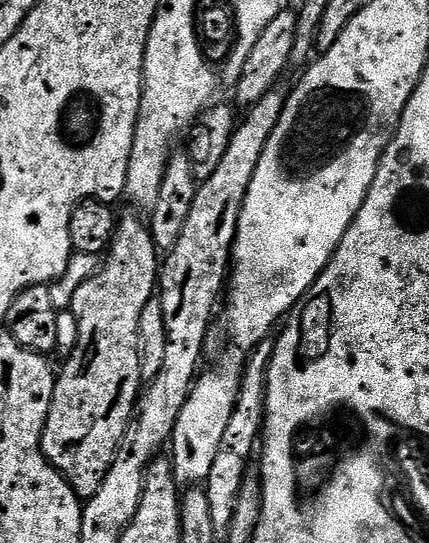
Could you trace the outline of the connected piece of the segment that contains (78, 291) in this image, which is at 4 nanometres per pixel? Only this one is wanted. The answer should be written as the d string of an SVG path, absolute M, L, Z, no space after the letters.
M128 216L119 221L116 225L116 233L112 239L112 244L108 247L106 255L103 257L104 265L101 266L100 272L93 274L89 280L84 280L72 292L72 312L76 315L76 349L72 352L72 357L64 364L64 369L59 369L56 376L56 389L52 395L52 405L48 411L48 421L44 427L44 437L40 443L40 449L44 452L44 457L48 459L48 463L54 465L61 474L68 479L68 485L76 491L81 501L87 502L91 500L94 494L98 494L98 490L102 486L102 482L106 478L106 474L110 470L110 466L116 457L118 446L124 440L124 435L129 424L134 419L134 413L138 408L138 397L142 392L142 373L140 370L140 319L142 318L142 310L146 310L146 302L154 299L154 293L158 288L158 249L152 240L152 234L147 223L144 224L134 217Z

